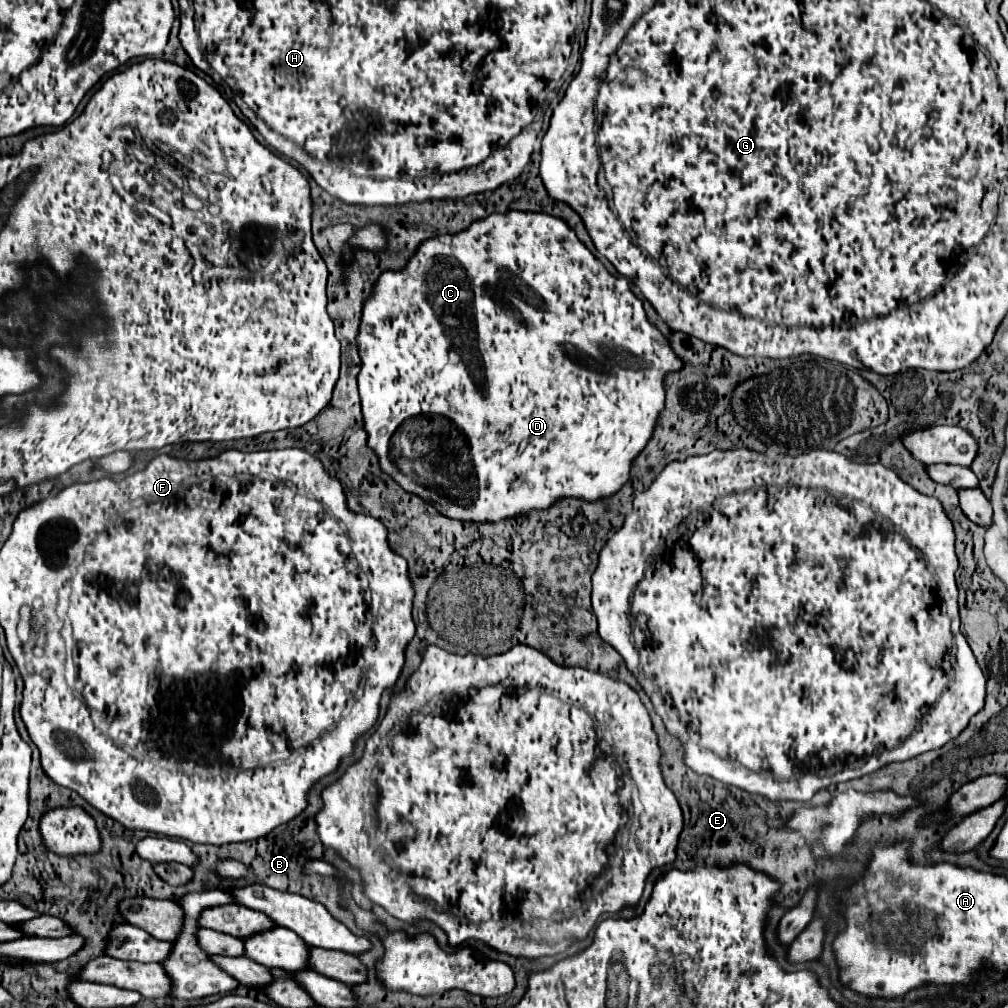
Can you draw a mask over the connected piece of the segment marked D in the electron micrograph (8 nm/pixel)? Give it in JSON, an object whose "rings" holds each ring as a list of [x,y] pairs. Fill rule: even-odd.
{"rings":[[[515,210],[477,220],[469,226],[469,230],[459,234],[435,236],[419,246],[417,254],[409,260],[403,272],[383,272],[373,288],[371,298],[363,306],[363,320],[357,342],[361,356],[359,394],[365,430],[369,434],[369,446],[379,456],[381,470],[389,474],[403,490],[421,496],[423,500],[431,502],[443,516],[455,520],[497,522],[509,516],[527,514],[533,508],[547,510],[565,496],[577,496],[591,502],[615,494],[629,480],[631,460],[645,448],[655,430],[655,422],[659,412],[663,410],[665,400],[663,376],[683,366],[681,358],[675,356],[671,346],[667,344],[667,338],[647,322],[643,304],[629,290],[629,282],[625,278],[611,276],[563,220],[541,212]],[[439,256],[451,256],[451,260],[459,260],[459,264],[467,268],[467,276],[471,276],[471,296],[475,296],[475,348],[471,348],[471,352],[469,348],[467,352],[459,352],[459,348],[451,344],[451,336],[447,336],[447,332],[439,328],[439,320],[435,320],[435,312],[431,312],[431,304],[427,304],[427,288],[423,288],[423,276],[427,276],[427,268],[431,268],[431,264],[435,264]],[[393,464],[399,468],[399,472],[393,472]]]}

